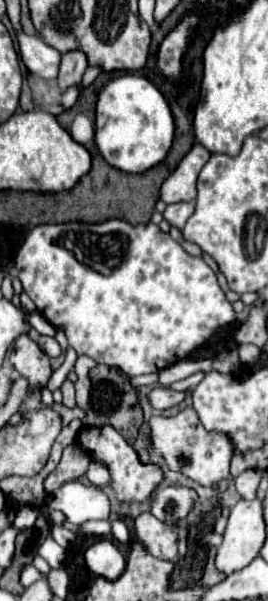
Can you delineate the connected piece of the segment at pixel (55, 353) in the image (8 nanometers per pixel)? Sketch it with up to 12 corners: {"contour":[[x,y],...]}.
{"contour":[[38,336],[40,348],[50,356],[62,354],[60,344],[50,336]]}

